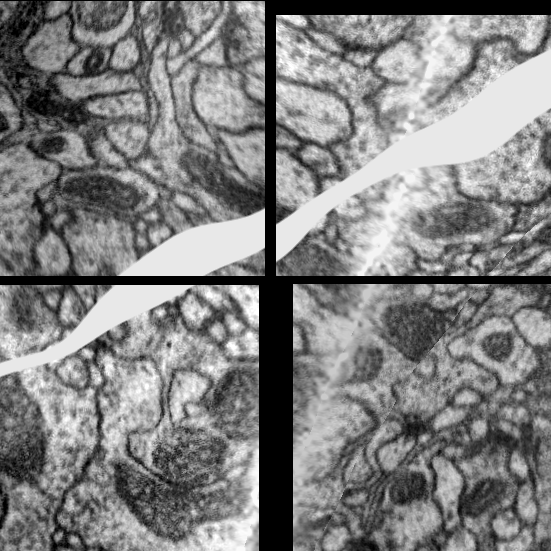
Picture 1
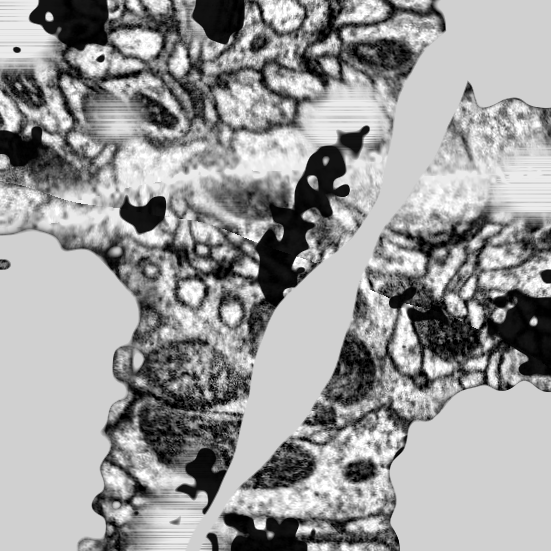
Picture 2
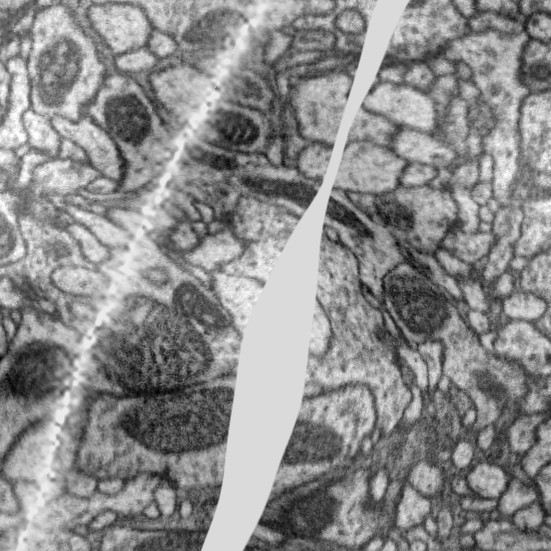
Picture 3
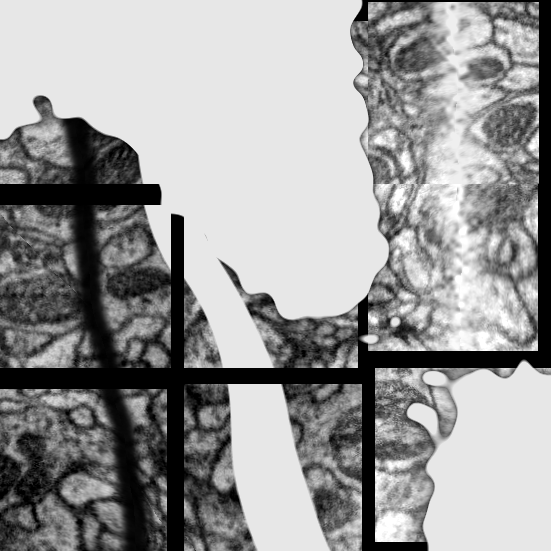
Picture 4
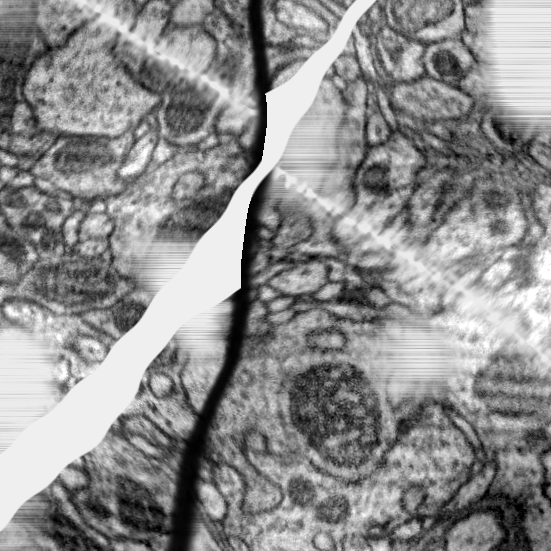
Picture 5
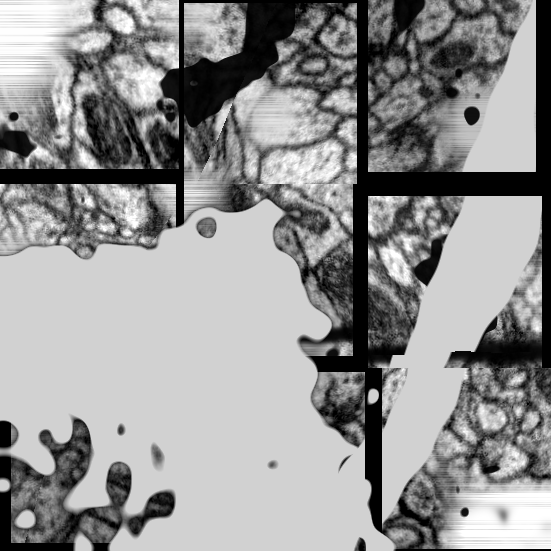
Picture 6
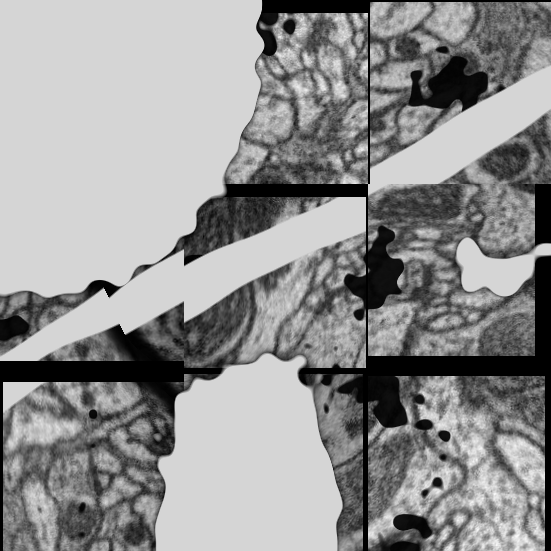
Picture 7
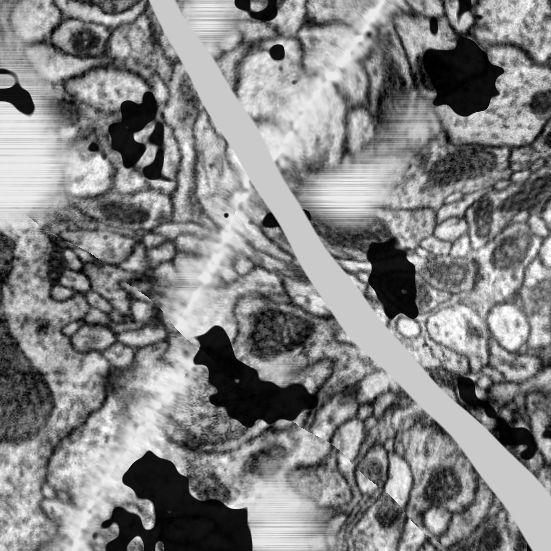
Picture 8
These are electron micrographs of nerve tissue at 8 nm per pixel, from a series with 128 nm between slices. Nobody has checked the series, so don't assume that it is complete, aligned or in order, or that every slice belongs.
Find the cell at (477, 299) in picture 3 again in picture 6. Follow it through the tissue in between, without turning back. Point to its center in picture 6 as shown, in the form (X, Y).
(395, 264)

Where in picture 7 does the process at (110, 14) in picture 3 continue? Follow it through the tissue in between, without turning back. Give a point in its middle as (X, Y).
(453, 17)

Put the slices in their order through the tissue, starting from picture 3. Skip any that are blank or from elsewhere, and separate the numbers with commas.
3, 6, 2, 7, 1, 8, 5, 4

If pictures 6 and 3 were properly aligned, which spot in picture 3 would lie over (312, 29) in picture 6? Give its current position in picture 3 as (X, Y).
(319, 14)

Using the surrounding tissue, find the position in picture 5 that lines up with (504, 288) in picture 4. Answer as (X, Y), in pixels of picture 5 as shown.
(513, 303)

